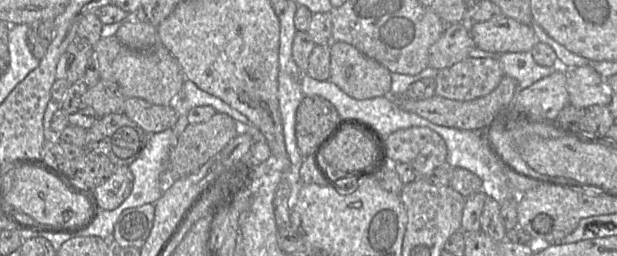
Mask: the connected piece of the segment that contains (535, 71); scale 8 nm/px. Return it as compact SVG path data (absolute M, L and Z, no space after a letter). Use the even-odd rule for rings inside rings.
M531 51L503 53L498 56L498 61L504 75L517 82L518 90L529 87L538 80L553 74L559 68L559 66L538 65Z

